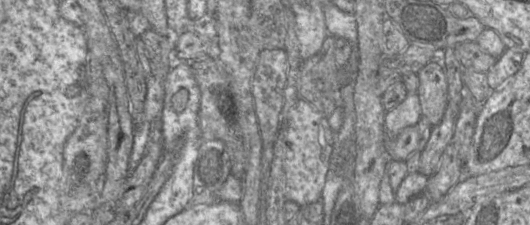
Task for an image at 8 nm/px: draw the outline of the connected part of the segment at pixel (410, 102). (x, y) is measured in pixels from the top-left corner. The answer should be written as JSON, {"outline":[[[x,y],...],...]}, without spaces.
{"outline":[[[417,93],[406,98],[384,116],[385,148],[386,140],[394,139],[404,128],[416,125],[421,118],[421,105]]]}

